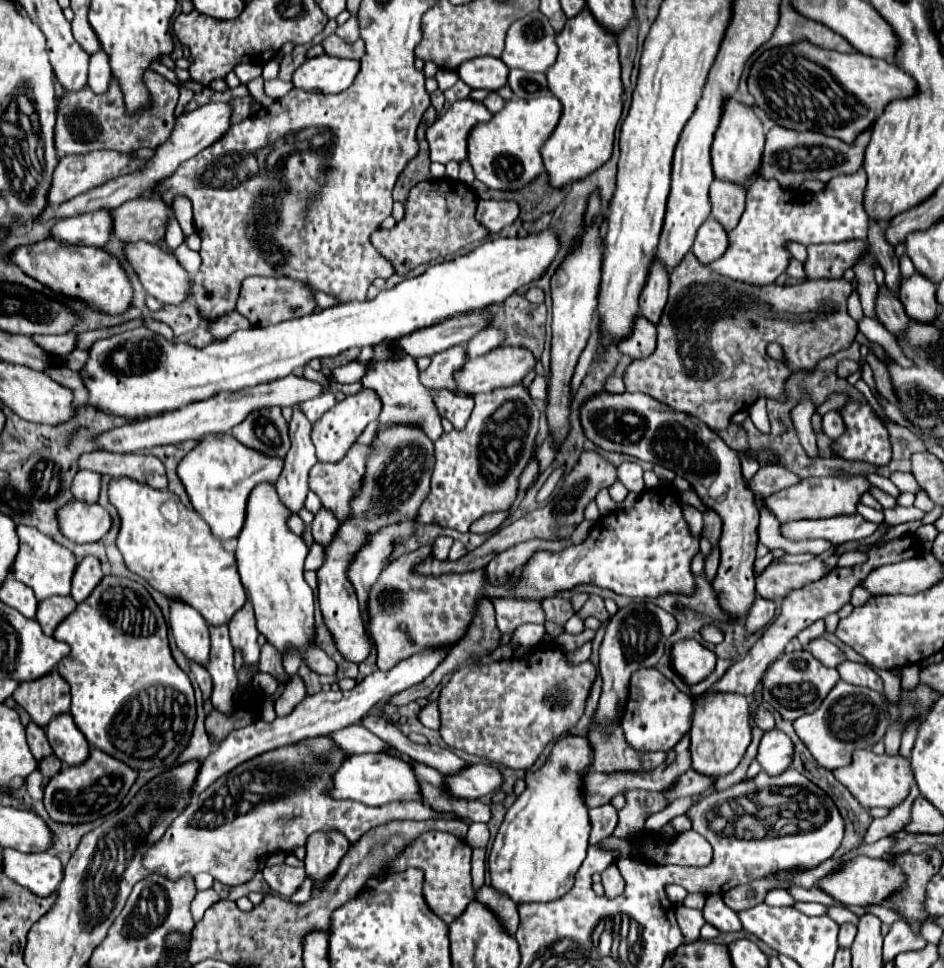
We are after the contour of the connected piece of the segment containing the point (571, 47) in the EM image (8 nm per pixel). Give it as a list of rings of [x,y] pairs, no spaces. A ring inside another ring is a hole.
[[[582,10],[566,22],[564,30],[556,36],[556,44],[560,48],[558,60],[548,68],[546,78],[548,90],[562,104],[562,118],[540,152],[550,186],[566,188],[610,160],[614,132],[622,116],[622,82],[616,38],[608,34],[588,10]]]

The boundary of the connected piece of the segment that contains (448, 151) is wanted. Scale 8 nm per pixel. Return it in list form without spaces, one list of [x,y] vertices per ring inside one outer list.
[[[470,98],[454,102],[446,110],[446,114],[442,114],[426,130],[432,162],[440,164],[448,164],[450,160],[462,162],[466,158],[466,140],[472,130],[470,126],[486,122],[488,118],[492,118],[492,114],[486,110],[482,102],[474,102]]]

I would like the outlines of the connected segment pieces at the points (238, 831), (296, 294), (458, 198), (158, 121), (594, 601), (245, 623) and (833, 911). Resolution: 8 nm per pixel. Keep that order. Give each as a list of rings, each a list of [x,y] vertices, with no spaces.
[[[306,738],[306,740],[302,740],[302,742],[296,742],[296,744],[282,746],[282,748],[270,750],[270,752],[266,752],[266,754],[260,754],[258,758],[250,758],[250,762],[238,764],[234,770],[230,770],[230,774],[224,774],[222,778],[218,778],[218,782],[214,782],[214,786],[208,786],[202,794],[198,794],[198,798],[194,798],[194,802],[192,802],[192,804],[190,804],[190,806],[172,822],[172,826],[168,828],[168,832],[162,836],[162,840],[156,842],[154,846],[150,846],[150,850],[146,852],[142,864],[144,864],[148,870],[152,870],[152,872],[166,874],[166,878],[170,878],[170,880],[176,880],[176,878],[180,878],[180,876],[184,876],[184,874],[196,876],[196,874],[200,874],[200,872],[208,872],[208,874],[212,874],[216,880],[220,880],[220,882],[226,884],[226,886],[240,886],[240,884],[246,884],[246,882],[250,882],[250,880],[254,878],[254,874],[260,870],[262,858],[270,856],[270,854],[280,854],[280,852],[282,852],[282,854],[294,854],[296,848],[306,846],[306,840],[308,840],[310,834],[314,834],[314,832],[334,832],[334,830],[336,830],[336,832],[342,832],[342,834],[348,838],[350,844],[354,844],[364,832],[368,832],[370,828],[380,826],[380,824],[384,824],[384,822],[390,822],[390,820],[456,818],[454,814],[436,812],[436,810],[432,810],[430,806],[426,806],[426,804],[422,804],[422,802],[396,802],[396,808],[368,808],[368,806],[362,806],[362,804],[358,804],[358,802],[330,798],[330,796],[326,794],[326,786],[330,786],[330,774],[334,774],[334,770],[338,770],[338,766],[340,766],[346,758],[348,758],[348,754],[346,754],[340,746],[336,746],[336,744],[332,744],[332,742],[310,742],[310,740]]]
[[[250,276],[244,280],[240,298],[236,304],[236,312],[240,312],[252,326],[270,326],[278,322],[286,322],[290,318],[302,318],[316,310],[314,288],[306,282],[294,278],[264,278],[264,276]]]
[[[420,182],[410,190],[404,218],[392,230],[376,230],[370,236],[370,242],[394,264],[396,274],[404,274],[406,270],[430,260],[452,256],[460,248],[470,246],[474,240],[484,240],[488,230],[474,218],[476,204],[478,196],[460,182],[452,182],[448,192],[436,182]]]
[[[148,70],[146,86],[154,98],[154,106],[142,114],[126,116],[122,92],[118,82],[110,82],[110,90],[102,96],[92,90],[80,90],[64,94],[58,104],[58,120],[56,120],[56,150],[66,154],[84,154],[94,150],[116,150],[116,152],[132,152],[138,148],[158,148],[162,142],[170,138],[174,128],[174,108],[178,104],[178,86],[168,82],[164,76]]]
[[[590,596],[588,602],[584,604],[584,608],[578,612],[580,618],[588,618],[588,616],[594,616],[598,618],[600,622],[606,622],[608,620],[608,612],[604,608],[604,600],[598,598],[598,596]]]
[[[250,602],[244,604],[246,608],[236,612],[230,620],[230,642],[234,650],[242,652],[244,666],[252,668],[258,664],[260,646],[258,646],[258,630],[254,626],[254,610],[250,610]]]
[[[840,906],[840,908],[828,908],[828,916],[830,916],[836,924],[846,924],[846,922],[856,924],[856,922],[858,922],[856,914],[852,914],[852,912],[850,912],[848,908],[844,908],[844,906]]]

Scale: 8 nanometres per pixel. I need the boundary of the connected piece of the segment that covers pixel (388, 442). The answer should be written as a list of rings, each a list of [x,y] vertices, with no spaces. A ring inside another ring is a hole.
[[[380,428],[372,444],[374,452],[368,458],[362,494],[354,498],[352,516],[340,524],[332,544],[326,548],[326,562],[318,570],[318,604],[324,616],[324,624],[332,634],[336,650],[344,656],[344,660],[354,664],[360,664],[370,656],[374,642],[366,634],[364,620],[360,618],[354,586],[346,578],[346,566],[364,546],[364,536],[368,532],[374,532],[394,522],[402,522],[406,518],[416,518],[420,504],[430,492],[430,476],[434,468],[434,442],[418,428]]]

